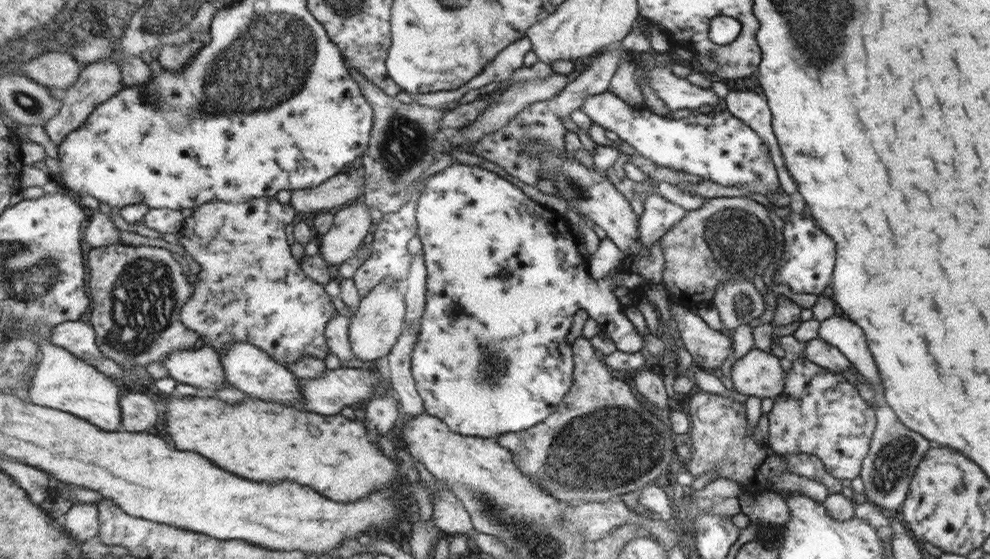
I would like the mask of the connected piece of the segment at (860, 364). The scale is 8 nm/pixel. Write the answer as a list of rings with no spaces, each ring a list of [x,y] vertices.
[[[834,316],[820,323],[818,338],[838,348],[850,364],[855,374],[861,374],[872,385],[875,390],[875,401],[877,406],[884,404],[883,390],[876,360],[873,359],[866,336],[857,324],[846,317]]]

